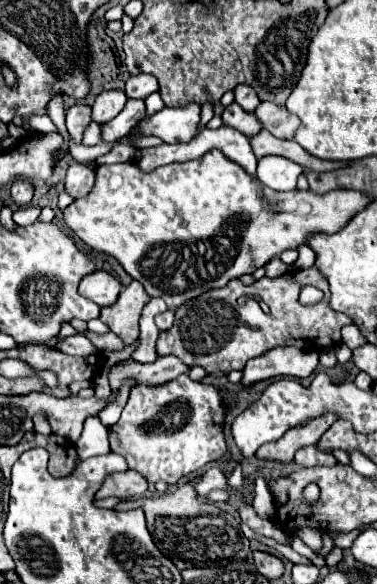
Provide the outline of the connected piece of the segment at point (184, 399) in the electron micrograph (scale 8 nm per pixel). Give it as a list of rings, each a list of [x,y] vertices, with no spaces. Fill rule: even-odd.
[[[186,374],[180,378],[164,384],[164,386],[134,386],[128,398],[126,408],[122,410],[120,420],[110,428],[110,448],[112,452],[126,458],[128,468],[138,470],[148,482],[164,480],[166,484],[176,484],[180,478],[204,468],[212,460],[220,460],[226,454],[224,444],[224,400],[230,396],[218,392],[214,386],[194,382]],[[158,420],[158,430],[152,430],[154,422]]]

